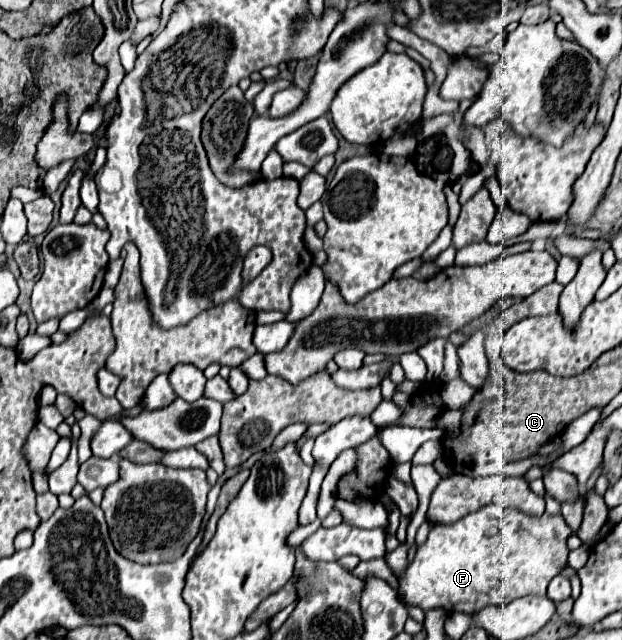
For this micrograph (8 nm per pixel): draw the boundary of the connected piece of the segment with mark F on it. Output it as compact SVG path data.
M486 505L456 523L434 525L428 539L416 549L414 559L408 563L404 573L398 577L398 595L406 607L444 609L446 613L464 611L472 613L488 605L508 605L510 601L526 595L546 595L548 583L562 573L568 559L568 537L572 529L566 525L562 515L542 513L540 517L524 513L520 509L502 509L500 505Z

